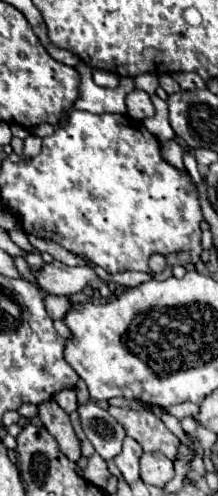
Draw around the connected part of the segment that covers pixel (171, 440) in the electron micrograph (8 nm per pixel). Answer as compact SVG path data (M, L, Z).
M110 407L108 411L126 429L128 437L136 439L144 447L144 451L162 453L168 459L176 457L176 445L180 445L180 439L162 423L158 415L152 411L132 411L124 407Z

